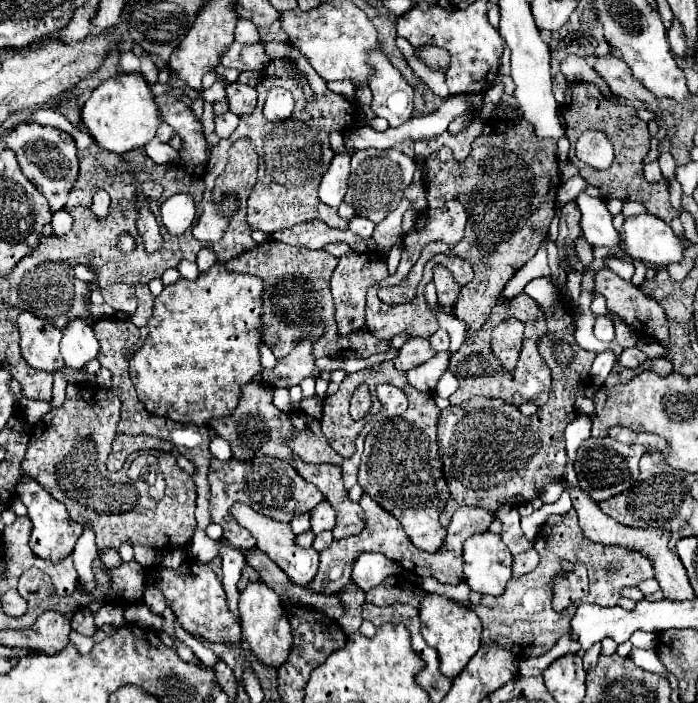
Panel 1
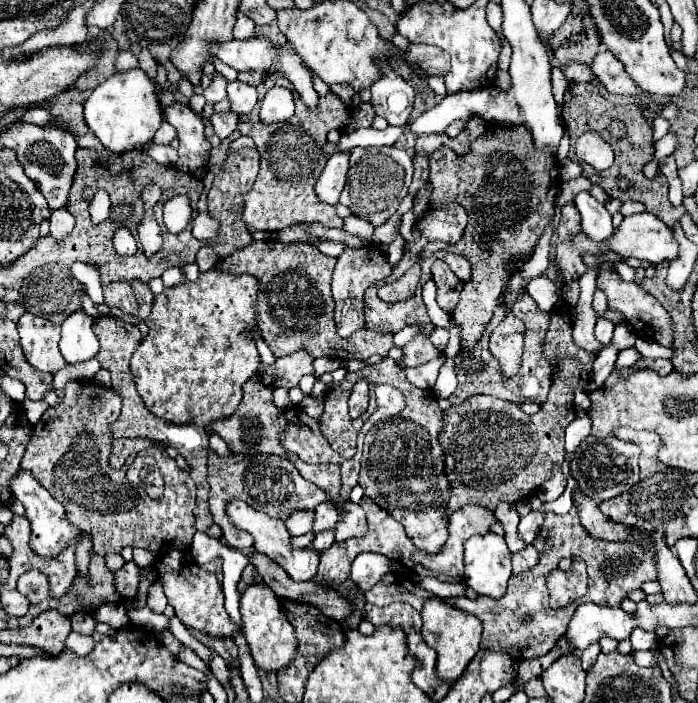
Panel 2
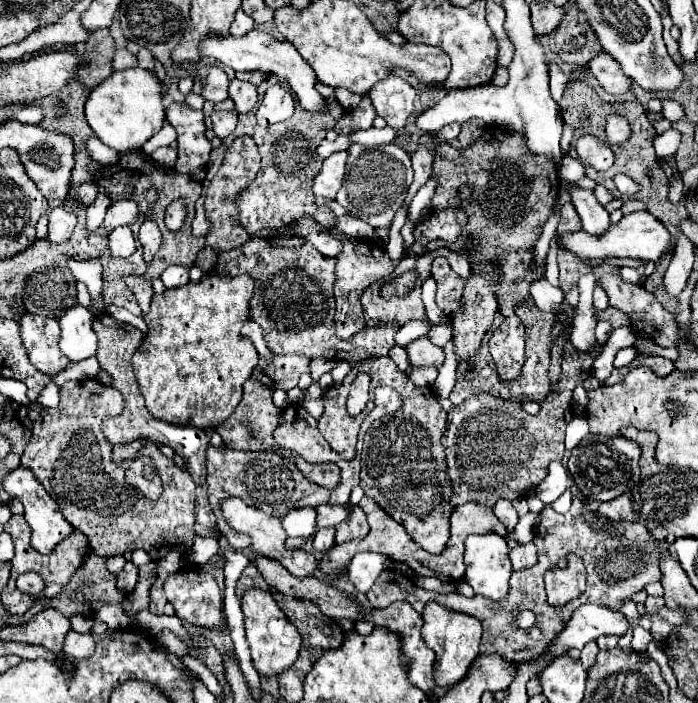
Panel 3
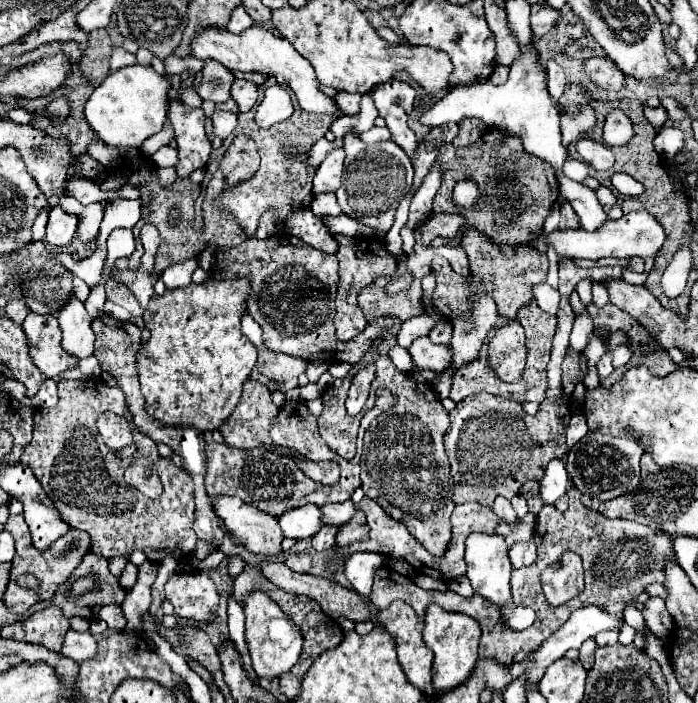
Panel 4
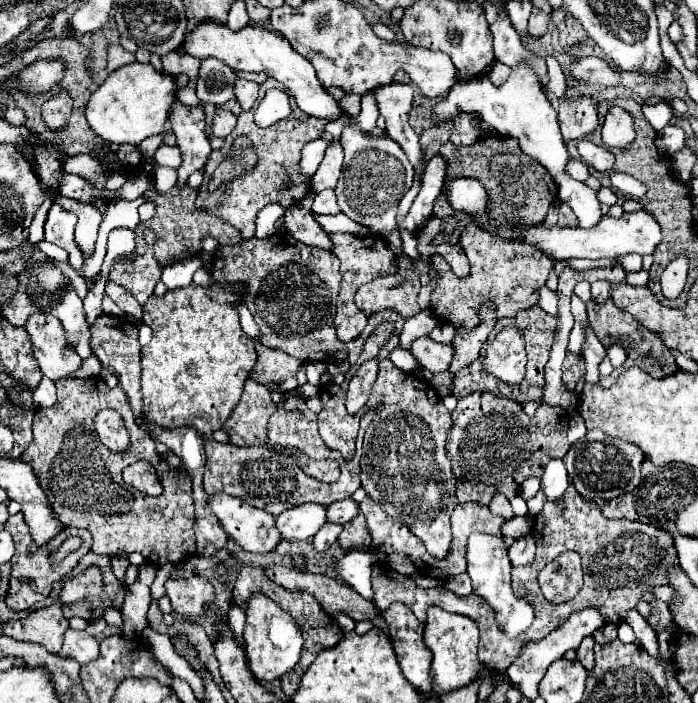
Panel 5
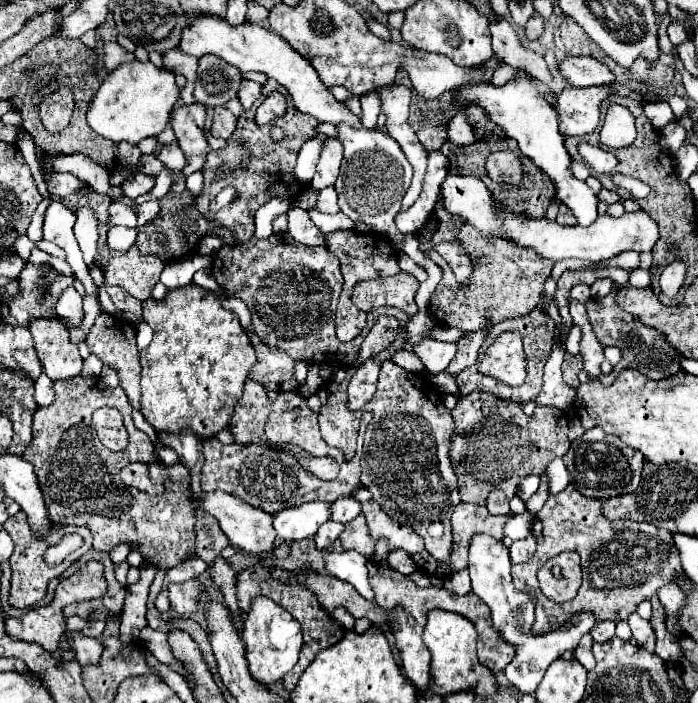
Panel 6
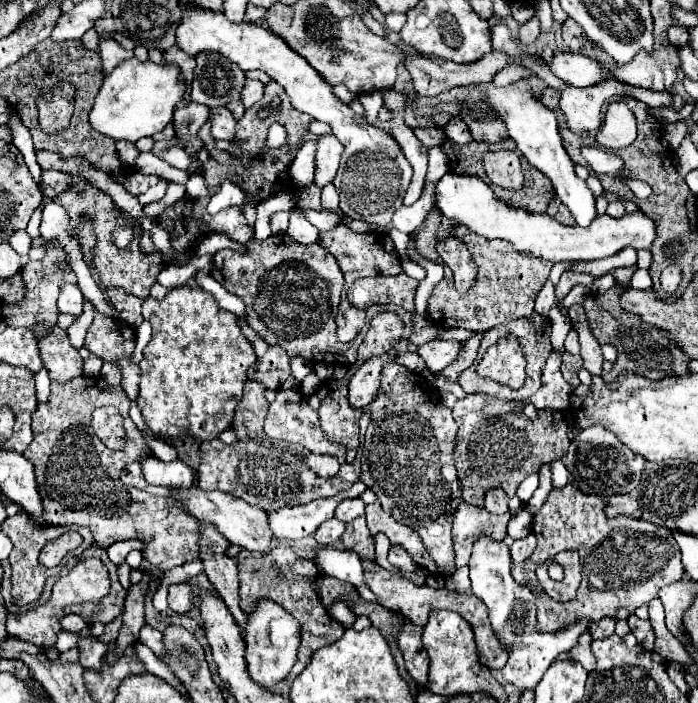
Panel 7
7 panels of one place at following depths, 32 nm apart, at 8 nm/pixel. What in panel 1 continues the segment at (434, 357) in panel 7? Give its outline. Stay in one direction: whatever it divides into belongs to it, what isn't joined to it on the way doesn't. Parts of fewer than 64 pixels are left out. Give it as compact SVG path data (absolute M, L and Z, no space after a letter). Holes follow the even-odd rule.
M414 338L414 340L408 340L400 350L398 350L398 356L392 360L396 370L402 370L402 372L408 372L410 368L416 368L420 364L424 364L426 360L430 360L436 352L432 350L430 342L428 340L422 340L422 338Z

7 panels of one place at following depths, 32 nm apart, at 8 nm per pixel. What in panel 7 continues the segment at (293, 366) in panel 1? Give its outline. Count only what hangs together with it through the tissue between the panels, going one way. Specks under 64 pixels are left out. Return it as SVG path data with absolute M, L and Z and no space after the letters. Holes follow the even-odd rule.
M238 320L242 334L252 342L256 350L256 362L254 368L248 370L250 380L262 382L268 390L282 390L282 388L296 388L298 382L292 378L290 372L290 356L284 350L278 350L278 346L266 346L258 334L244 322Z

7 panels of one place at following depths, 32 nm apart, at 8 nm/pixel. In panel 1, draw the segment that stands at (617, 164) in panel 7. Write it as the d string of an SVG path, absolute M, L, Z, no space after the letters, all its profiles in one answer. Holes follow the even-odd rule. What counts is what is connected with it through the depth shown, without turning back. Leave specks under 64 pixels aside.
M587 130L576 142L576 156L597 170L604 170L614 160L614 149L602 130Z

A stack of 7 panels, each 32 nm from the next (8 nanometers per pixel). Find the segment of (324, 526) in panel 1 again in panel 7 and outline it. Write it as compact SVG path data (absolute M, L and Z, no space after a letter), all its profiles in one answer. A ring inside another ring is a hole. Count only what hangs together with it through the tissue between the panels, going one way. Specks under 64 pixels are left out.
M346 498L334 510L334 518L342 522L350 522L356 516L364 516L364 502L360 498Z

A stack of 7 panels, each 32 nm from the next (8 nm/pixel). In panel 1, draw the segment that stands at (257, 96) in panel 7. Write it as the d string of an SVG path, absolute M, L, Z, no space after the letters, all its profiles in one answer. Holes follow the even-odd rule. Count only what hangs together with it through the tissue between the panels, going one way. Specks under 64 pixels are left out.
M234 82L226 88L226 100L228 100L230 112L244 116L256 108L256 90L252 86Z

